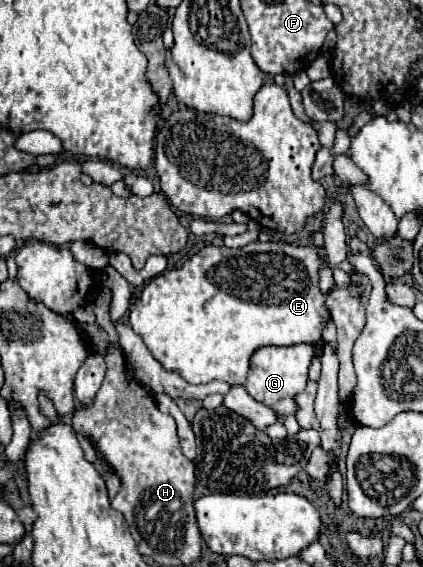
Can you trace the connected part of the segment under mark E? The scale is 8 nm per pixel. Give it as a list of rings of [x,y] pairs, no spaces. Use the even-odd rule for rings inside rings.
[[[251,242],[243,248],[231,250],[225,246],[207,246],[201,252],[197,252],[183,268],[177,270],[165,270],[161,276],[153,278],[149,286],[145,286],[145,290],[141,292],[139,300],[131,306],[129,312],[129,320],[131,320],[131,328],[135,330],[137,336],[141,336],[141,340],[147,344],[149,352],[155,356],[155,360],[159,360],[163,364],[165,370],[177,372],[183,380],[187,380],[189,384],[207,384],[211,380],[225,380],[229,384],[243,384],[247,378],[247,370],[249,370],[249,358],[251,354],[261,348],[261,346],[291,346],[291,344],[317,344],[321,340],[321,332],[325,326],[325,318],[329,316],[323,302],[325,296],[319,292],[317,282],[319,282],[319,268],[323,264],[323,254],[313,248],[313,246],[291,246],[285,242]]]

